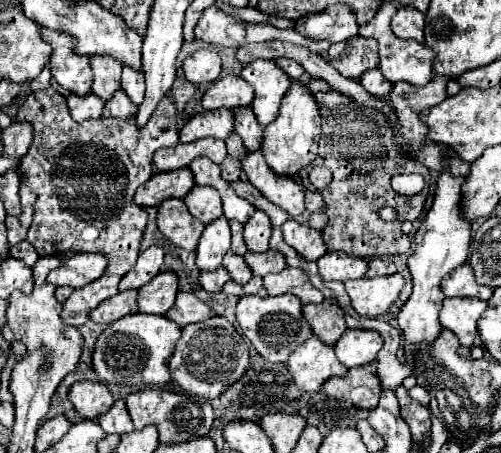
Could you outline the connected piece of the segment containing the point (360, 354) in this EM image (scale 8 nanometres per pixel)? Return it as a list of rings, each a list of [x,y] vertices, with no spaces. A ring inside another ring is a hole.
[[[347,330],[335,344],[337,358],[347,366],[363,366],[371,364],[381,350],[383,340],[381,334],[375,330]]]

